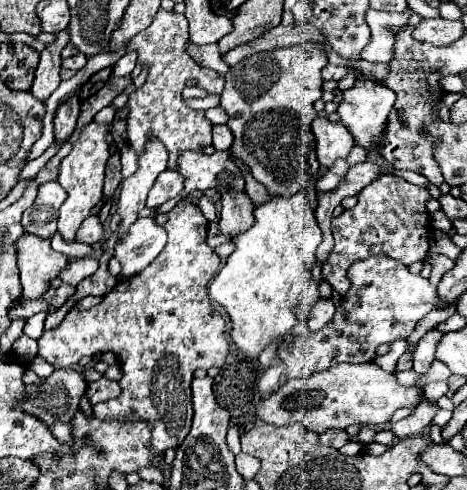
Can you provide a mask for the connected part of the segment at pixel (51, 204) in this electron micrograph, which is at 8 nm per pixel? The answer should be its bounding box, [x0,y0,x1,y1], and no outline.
[22,180,66,238]

